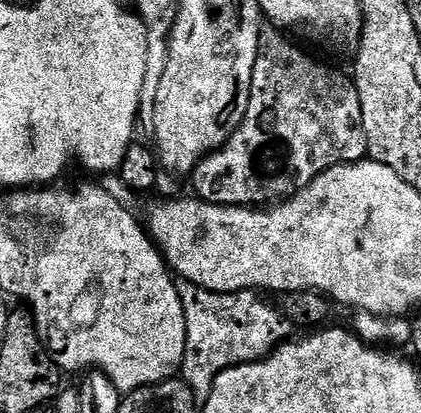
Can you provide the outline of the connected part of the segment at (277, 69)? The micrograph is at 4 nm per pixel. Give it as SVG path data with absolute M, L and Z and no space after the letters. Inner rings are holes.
M263 29L246 118L221 150L194 169L193 193L201 201L262 208L293 198L333 166L367 157L364 116L353 81L309 58L285 37L281 29Z

